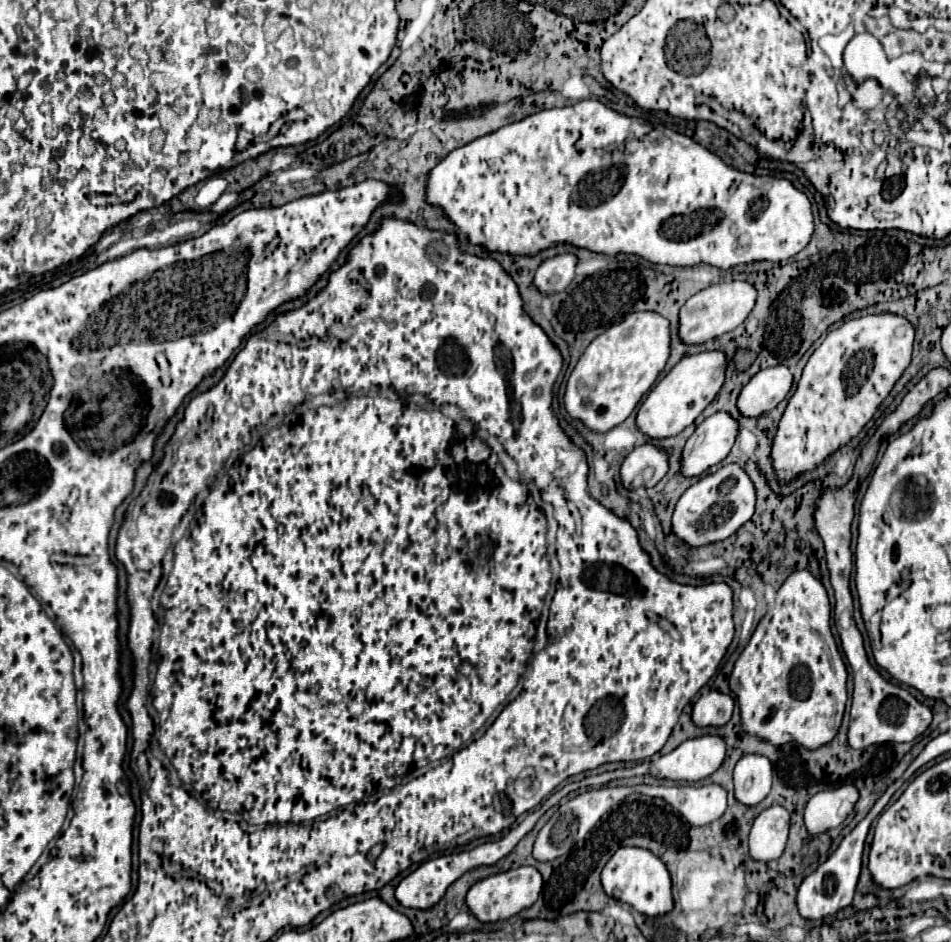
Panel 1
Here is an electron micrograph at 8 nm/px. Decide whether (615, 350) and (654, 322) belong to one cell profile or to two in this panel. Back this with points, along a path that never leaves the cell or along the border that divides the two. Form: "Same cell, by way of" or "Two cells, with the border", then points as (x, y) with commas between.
Same cell, by way of (635, 341)

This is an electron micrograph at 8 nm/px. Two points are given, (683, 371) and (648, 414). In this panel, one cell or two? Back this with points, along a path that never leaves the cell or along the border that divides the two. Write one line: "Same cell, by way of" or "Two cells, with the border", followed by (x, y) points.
Same cell, by way of (671, 399)

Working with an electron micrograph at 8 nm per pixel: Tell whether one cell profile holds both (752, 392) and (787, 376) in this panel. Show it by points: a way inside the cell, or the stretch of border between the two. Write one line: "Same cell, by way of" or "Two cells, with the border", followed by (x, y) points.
Same cell, by way of (769, 383)

